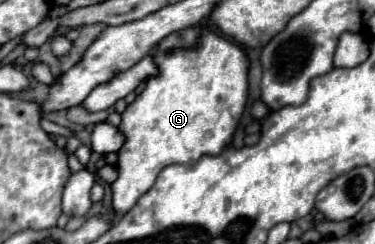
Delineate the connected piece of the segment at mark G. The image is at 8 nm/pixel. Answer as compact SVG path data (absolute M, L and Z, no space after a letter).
M188 27L164 37L154 53L154 63L158 65L158 75L146 81L144 91L122 113L120 131L126 135L126 143L118 151L118 179L112 183L112 207L116 213L130 211L150 185L154 185L164 167L172 163L194 163L202 155L218 155L230 145L246 105L248 59L244 51L206 27Z

